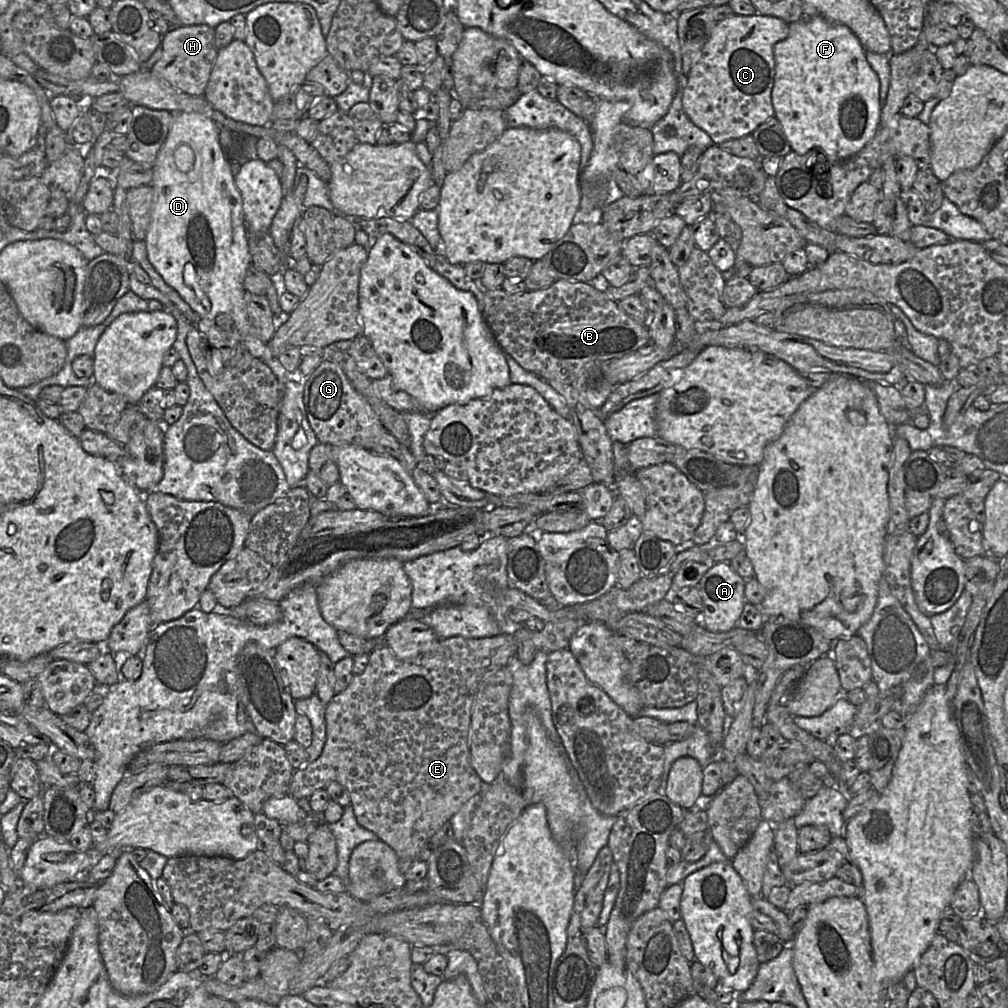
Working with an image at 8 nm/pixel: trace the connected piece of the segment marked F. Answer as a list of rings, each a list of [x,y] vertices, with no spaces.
[[[822,16],[803,18],[789,24],[789,34],[786,39],[774,45],[775,77],[771,93],[774,117],[780,122],[783,132],[791,146],[791,151],[805,155],[811,149],[823,152],[829,162],[840,162],[858,153],[874,137],[880,126],[881,105],[879,101],[880,82],[866,59],[866,51],[859,39],[849,27],[840,23],[833,23]]]

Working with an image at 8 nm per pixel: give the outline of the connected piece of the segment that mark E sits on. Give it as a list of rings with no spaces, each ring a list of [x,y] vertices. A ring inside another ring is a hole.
[[[561,619],[545,623],[541,631],[531,631],[521,626],[513,635],[501,633],[497,636],[487,638],[465,638],[460,636],[441,639],[437,646],[430,651],[408,660],[398,659],[390,647],[384,645],[382,640],[378,646],[369,654],[369,663],[362,674],[354,675],[349,686],[341,693],[335,694],[332,700],[325,705],[326,713],[326,742],[319,758],[312,763],[306,763],[302,768],[296,770],[288,787],[288,794],[294,799],[310,798],[317,790],[325,789],[329,783],[338,782],[345,787],[351,799],[356,819],[365,829],[377,835],[378,839],[388,844],[402,858],[413,861],[419,859],[422,849],[429,839],[459,811],[459,809],[473,796],[480,794],[483,782],[471,765],[469,737],[471,726],[471,712],[473,702],[481,681],[492,671],[507,665],[509,659],[517,654],[517,645],[526,639],[531,639],[537,650],[547,653],[568,649],[570,640],[574,633],[588,621],[583,619]]]

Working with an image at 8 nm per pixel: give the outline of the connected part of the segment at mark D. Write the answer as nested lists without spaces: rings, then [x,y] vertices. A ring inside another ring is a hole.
[[[174,113],[174,120],[152,168],[151,185],[154,196],[151,220],[145,237],[147,256],[164,281],[178,292],[201,319],[215,321],[219,314],[229,315],[246,351],[268,366],[269,361],[278,357],[274,357],[268,345],[255,336],[248,317],[245,303],[246,290],[243,285],[246,271],[251,264],[248,232],[241,193],[235,184],[230,161],[220,145],[219,132],[220,127],[203,114]],[[181,144],[188,144],[195,155],[194,165],[188,172],[180,171],[174,160],[174,151]]]

